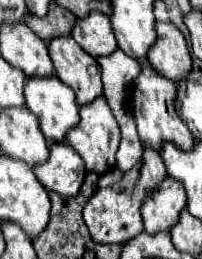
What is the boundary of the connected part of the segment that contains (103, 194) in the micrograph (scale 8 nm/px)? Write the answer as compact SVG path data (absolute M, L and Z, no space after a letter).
M144 147L142 163L138 167L132 167L122 175L122 179L110 187L104 187L96 191L96 195L86 203L84 207L84 223L90 229L90 235L96 243L122 243L138 235L144 225L142 225L142 215L140 215L140 205L148 197L148 193L166 177L166 167L162 163L162 157L158 151L152 147Z

